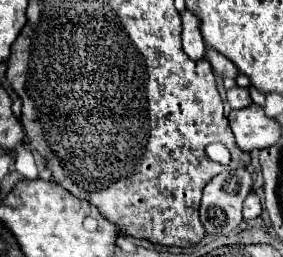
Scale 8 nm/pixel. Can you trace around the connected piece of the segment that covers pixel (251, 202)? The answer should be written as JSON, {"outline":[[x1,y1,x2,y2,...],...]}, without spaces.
{"outline":[[250,193,250,195,246,197,246,201,244,201,244,219,246,219,246,221,256,219,256,217,260,215,260,211,262,211,262,205,260,205,258,197,256,197,254,193]]}

